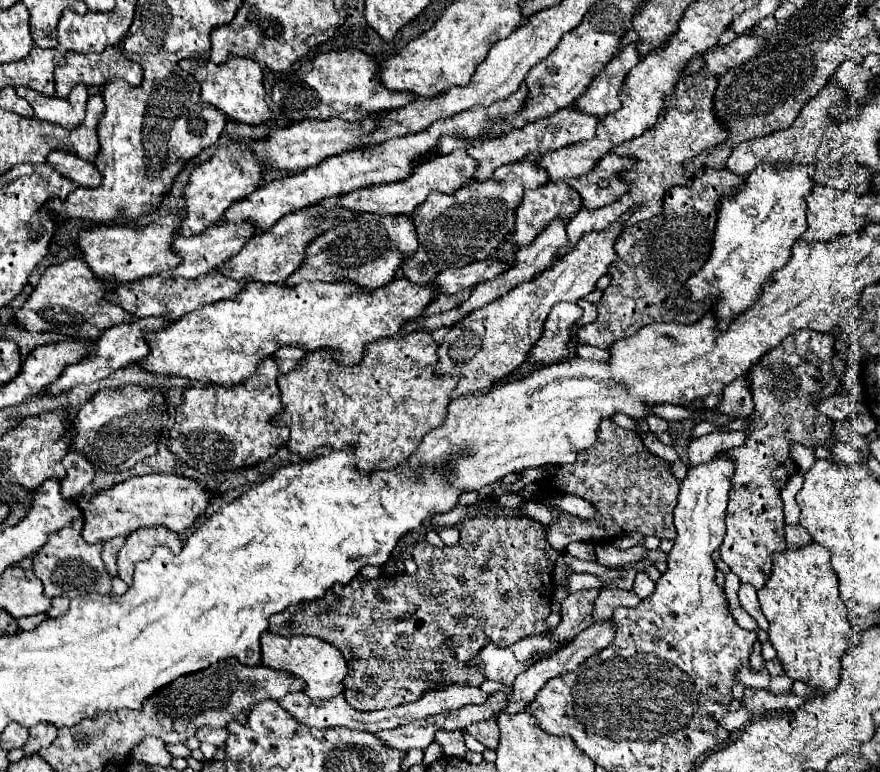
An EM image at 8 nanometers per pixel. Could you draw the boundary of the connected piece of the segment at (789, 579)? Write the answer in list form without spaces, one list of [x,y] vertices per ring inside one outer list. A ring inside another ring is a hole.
[[[809,542],[797,550],[777,552],[773,554],[773,570],[765,586],[759,590],[759,604],[765,618],[769,620],[767,632],[787,676],[791,680],[803,680],[807,684],[819,686],[821,692],[835,688],[841,672],[841,656],[857,640],[857,630],[853,628],[853,622],[849,620],[849,610],[839,596],[837,574],[833,574],[829,558],[831,552],[827,548],[821,548],[821,544],[817,546],[817,542]]]

